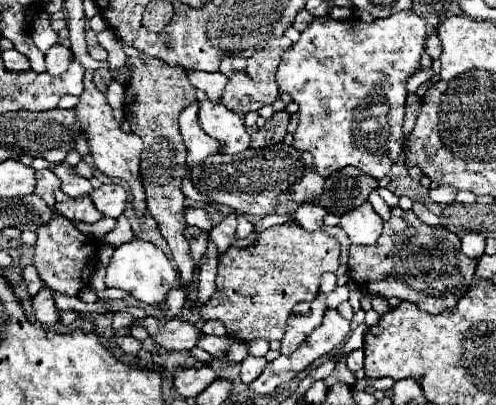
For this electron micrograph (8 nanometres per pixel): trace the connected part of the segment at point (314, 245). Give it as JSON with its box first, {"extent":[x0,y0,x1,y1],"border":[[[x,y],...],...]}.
{"extent":[200,222,341,342],"border":[[[297,222],[273,226],[247,246],[231,246],[219,256],[216,290],[200,314],[206,321],[221,320],[227,334],[241,342],[255,338],[281,340],[287,318],[297,302],[309,302],[319,294],[319,278],[339,266],[341,244],[327,232],[307,232]]]}

